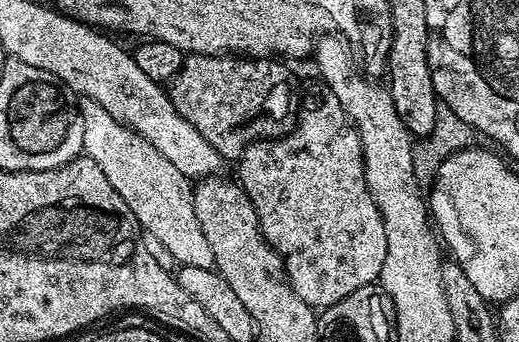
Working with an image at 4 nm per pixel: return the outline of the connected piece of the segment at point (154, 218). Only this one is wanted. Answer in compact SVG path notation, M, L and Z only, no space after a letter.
M93 101L82 103L83 115L83 154L91 158L101 172L105 172L109 184L129 204L129 212L133 212L136 223L150 237L156 238L175 257L180 267L192 266L210 270L215 265L213 248L209 248L209 240L205 240L205 232L201 232L201 224L197 224L197 212L193 212L192 179L186 178L149 140L145 140L135 130L123 125L105 108Z

